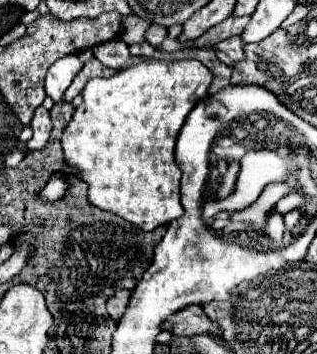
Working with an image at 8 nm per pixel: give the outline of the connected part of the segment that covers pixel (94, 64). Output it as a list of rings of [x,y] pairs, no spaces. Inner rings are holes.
[[[93,58],[91,62],[87,62],[87,64],[77,72],[73,84],[71,84],[71,86],[67,88],[67,92],[65,92],[65,102],[71,102],[77,94],[81,94],[89,78],[95,78],[95,76],[113,76],[113,74],[115,74],[113,68],[107,68],[107,66],[103,66],[97,58]]]

